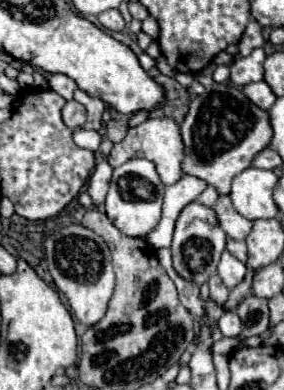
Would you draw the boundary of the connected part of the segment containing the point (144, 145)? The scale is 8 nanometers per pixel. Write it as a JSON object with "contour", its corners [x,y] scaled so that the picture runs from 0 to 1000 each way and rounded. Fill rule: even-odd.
{"contour":[[[518,305],[489,326],[454,331],[440,356],[412,372],[398,372],[391,397],[377,403],[391,428],[419,428],[426,418],[468,408],[468,403],[511,403],[532,408],[553,423],[553,444],[581,474],[609,474],[637,459],[637,408],[644,408],[644,362],[630,341],[630,321],[609,305]]]}

